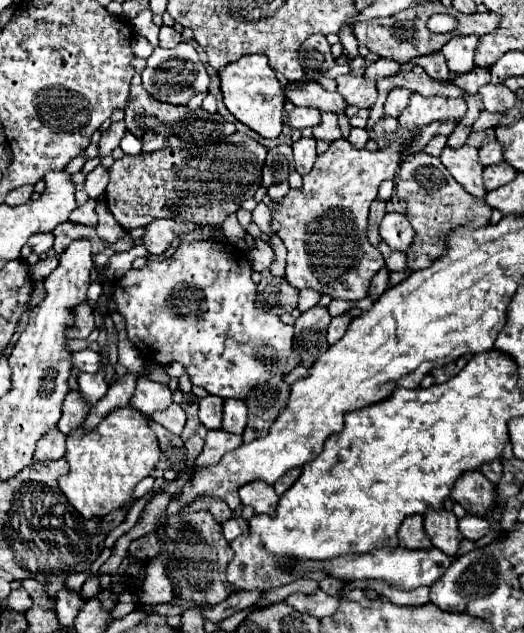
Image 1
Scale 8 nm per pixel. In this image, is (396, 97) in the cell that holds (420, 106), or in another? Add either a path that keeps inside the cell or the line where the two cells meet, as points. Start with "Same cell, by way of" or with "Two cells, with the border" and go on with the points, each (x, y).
Two cells, with the border (397, 118), (402, 114), (402, 111), (406, 109), (406, 107), (408, 106), (408, 103), (410, 102), (413, 93)

